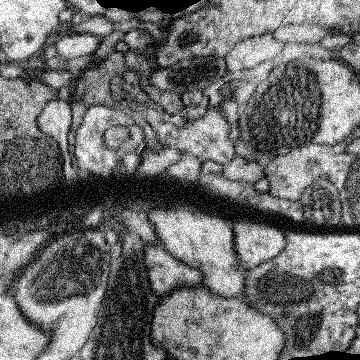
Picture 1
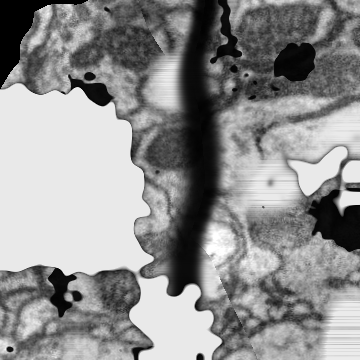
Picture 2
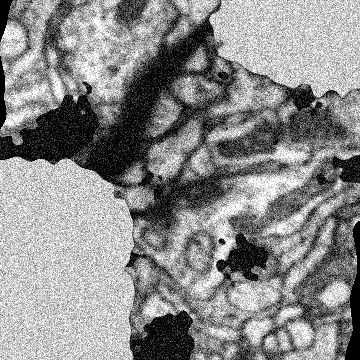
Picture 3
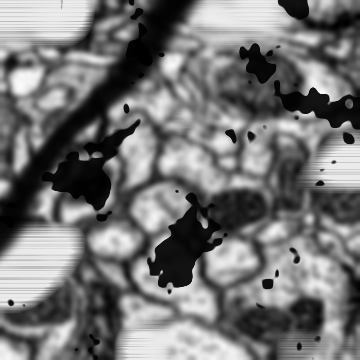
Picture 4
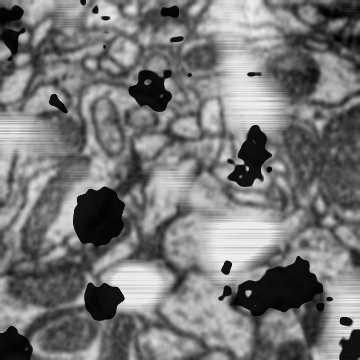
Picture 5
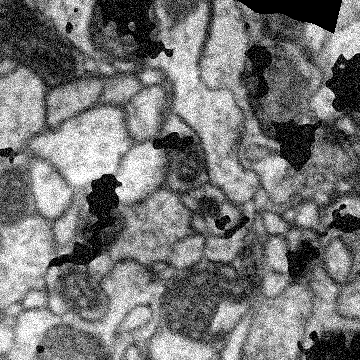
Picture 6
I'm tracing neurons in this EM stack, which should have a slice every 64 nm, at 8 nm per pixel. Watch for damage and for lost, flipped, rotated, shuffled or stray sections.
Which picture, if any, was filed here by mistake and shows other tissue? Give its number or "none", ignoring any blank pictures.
none

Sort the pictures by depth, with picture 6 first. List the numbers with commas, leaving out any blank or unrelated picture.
6, 2, 1, 4, 5, 3

